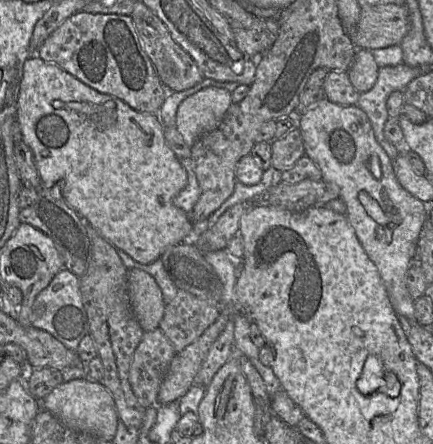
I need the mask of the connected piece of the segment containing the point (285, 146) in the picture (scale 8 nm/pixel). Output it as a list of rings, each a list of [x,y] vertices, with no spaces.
[[[294,128],[284,137],[271,141],[271,166],[283,172],[295,165],[305,154],[300,129]]]

